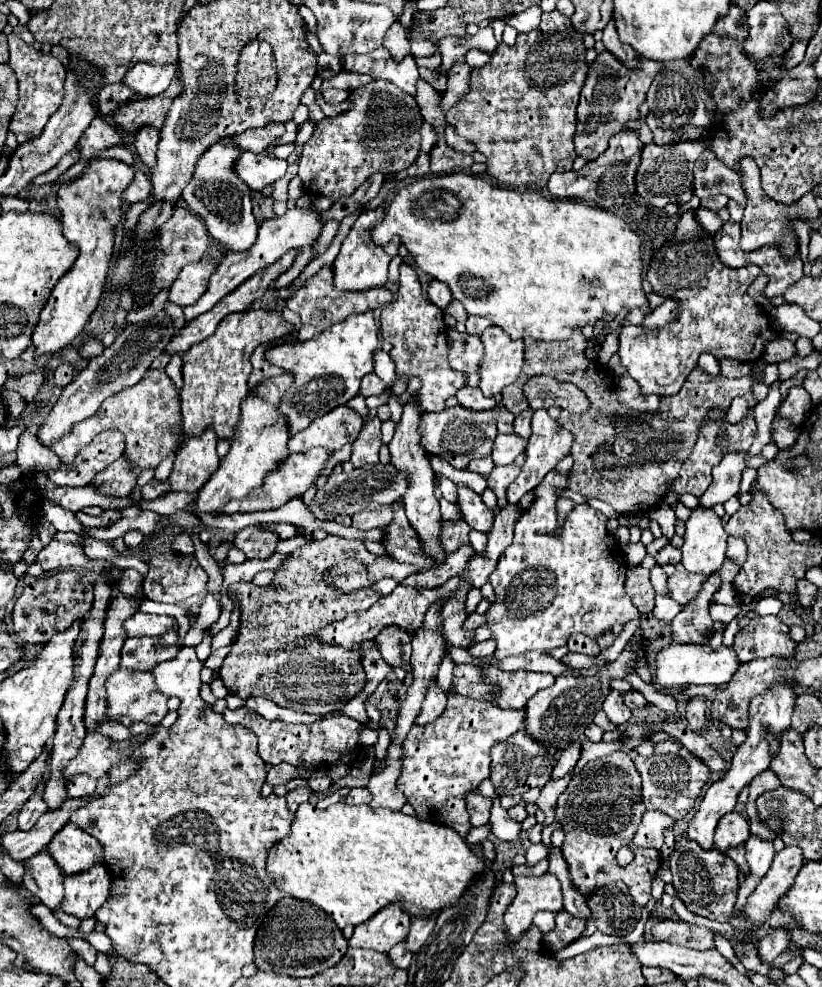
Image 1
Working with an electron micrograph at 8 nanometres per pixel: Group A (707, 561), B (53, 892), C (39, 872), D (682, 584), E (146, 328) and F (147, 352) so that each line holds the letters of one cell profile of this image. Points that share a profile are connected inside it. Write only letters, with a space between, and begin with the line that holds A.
A
B C
D
E F

